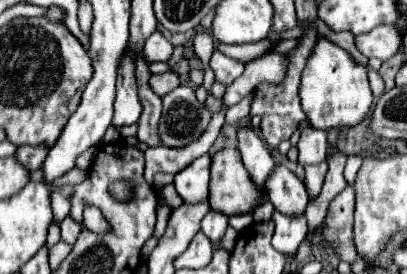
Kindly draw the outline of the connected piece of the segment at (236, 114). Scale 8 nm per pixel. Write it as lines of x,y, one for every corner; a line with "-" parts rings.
255,89
252,90
241,102
230,107
225,114
225,124
234,124
248,117
250,106
255,96

